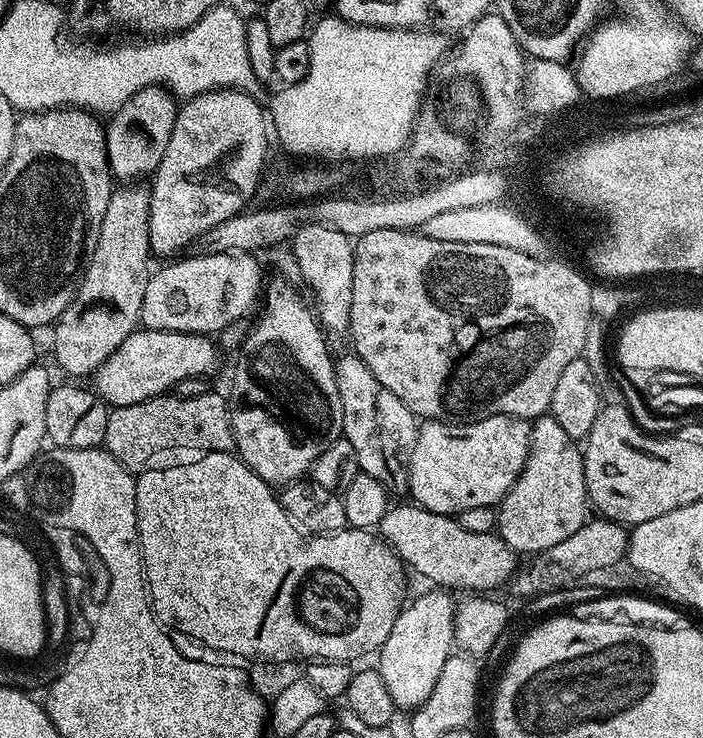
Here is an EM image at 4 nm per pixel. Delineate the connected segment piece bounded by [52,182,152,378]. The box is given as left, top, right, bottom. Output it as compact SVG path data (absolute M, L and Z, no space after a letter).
M132 182L120 186L113 191L110 202L106 202L106 214L102 214L102 226L98 234L98 242L94 246L94 254L90 254L90 262L84 271L84 277L76 286L76 296L66 306L54 325L56 333L52 336L52 356L56 364L65 372L65 377L91 377L126 342L126 338L137 331L140 324L142 297L146 295L146 282L150 275L150 191L143 188L143 183Z

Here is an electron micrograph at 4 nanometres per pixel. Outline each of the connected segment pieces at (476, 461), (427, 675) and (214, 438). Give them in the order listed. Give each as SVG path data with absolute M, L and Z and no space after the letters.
M491 416L471 422L441 422L426 420L419 425L416 445L408 463L408 492L420 507L434 514L459 517L462 510L474 506L496 506L514 486L524 468L530 446L532 425L517 416Z
M432 591L436 592L422 593L413 604L412 601L405 603L398 622L394 622L394 630L390 630L390 638L386 638L378 653L382 682L386 682L386 690L390 690L390 698L400 710L415 710L426 702L448 657L454 652L457 601L452 601L451 591Z
M213 390L198 398L178 398L175 394L165 394L155 396L146 402L138 402L134 406L112 408L106 422L106 438L103 447L119 464L133 474L159 468L186 466L190 462L198 462L200 458L206 458L206 454L232 452L234 445L232 443L232 423L228 417L229 401L225 397L223 400L218 392Z

